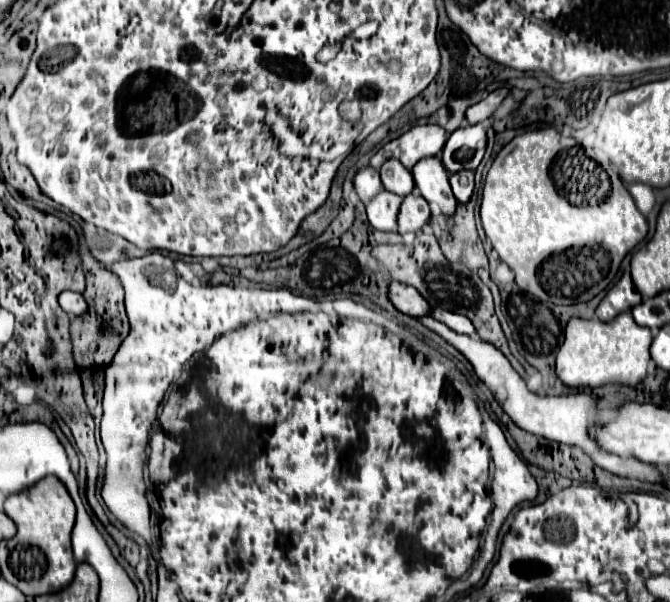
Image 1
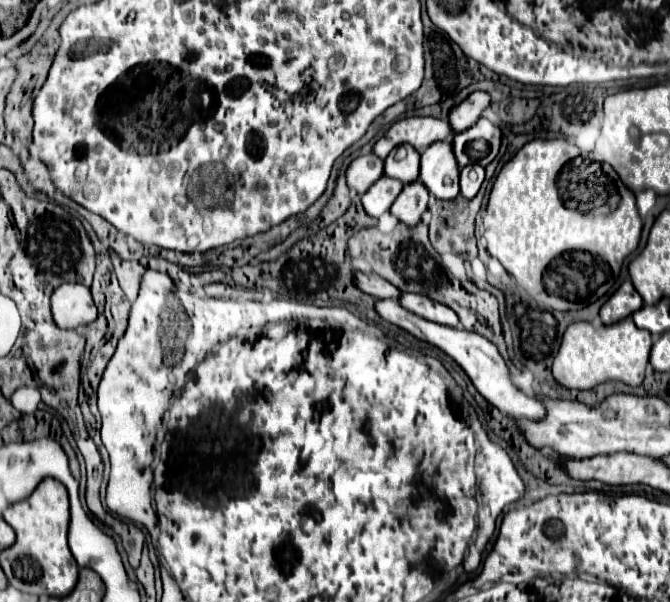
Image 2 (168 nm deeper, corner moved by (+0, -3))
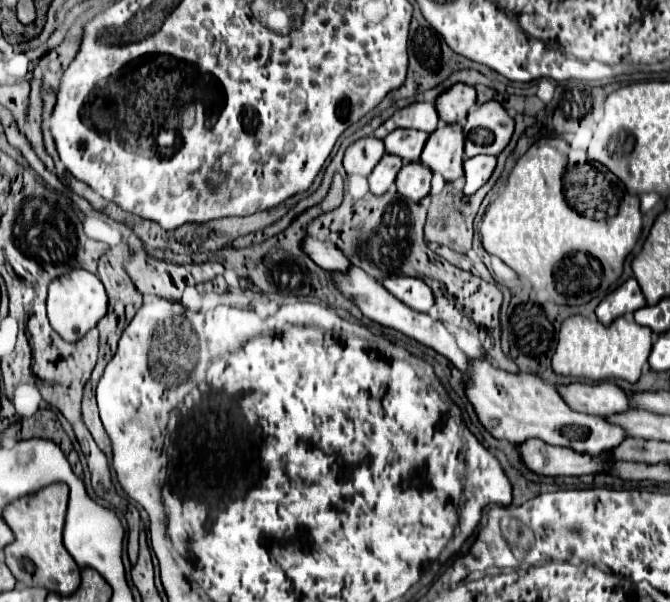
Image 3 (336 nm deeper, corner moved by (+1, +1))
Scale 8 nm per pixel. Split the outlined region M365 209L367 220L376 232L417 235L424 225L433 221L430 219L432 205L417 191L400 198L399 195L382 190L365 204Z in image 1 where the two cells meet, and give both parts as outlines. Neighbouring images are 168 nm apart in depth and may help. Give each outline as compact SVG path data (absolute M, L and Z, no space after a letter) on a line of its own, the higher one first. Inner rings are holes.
M382 190L365 204L367 220L376 232L397 232L398 213L403 198L394 193Z
M417 191L403 197L398 213L397 233L401 236L407 233L419 234L424 225L433 221L430 219L430 209L433 210L432 205L428 204Z

